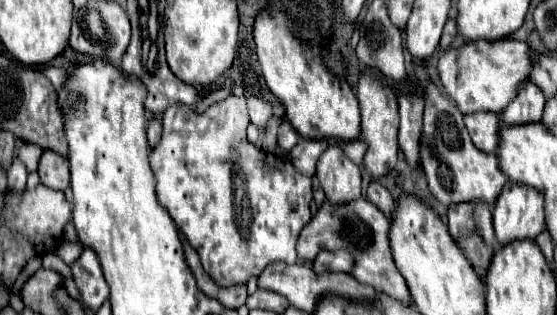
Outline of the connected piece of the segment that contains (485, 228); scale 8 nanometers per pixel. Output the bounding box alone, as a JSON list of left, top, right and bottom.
[448,202,498,278]

